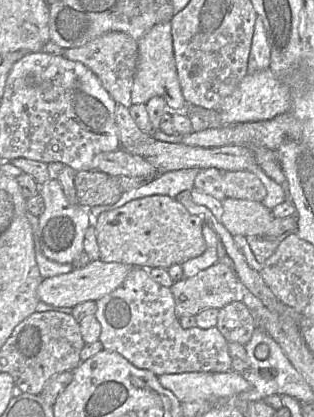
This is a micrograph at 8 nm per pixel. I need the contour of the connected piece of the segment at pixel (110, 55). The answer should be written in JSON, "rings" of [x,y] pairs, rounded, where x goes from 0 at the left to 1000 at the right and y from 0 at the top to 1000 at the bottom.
{"rings":[[[354,74],[341,77],[261,113],[204,118],[197,132],[223,146],[261,151],[287,165],[318,192],[328,211],[344,221],[369,249],[414,259],[420,247],[417,218],[439,146],[439,98],[414,84]]]}

